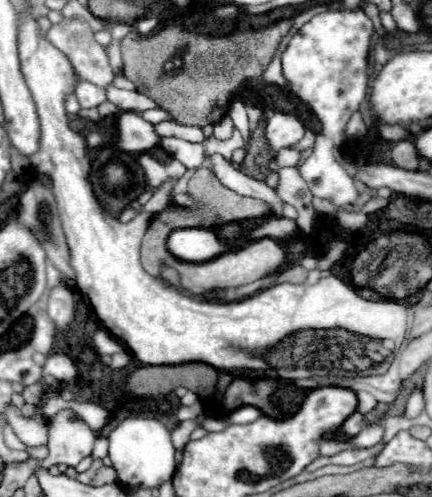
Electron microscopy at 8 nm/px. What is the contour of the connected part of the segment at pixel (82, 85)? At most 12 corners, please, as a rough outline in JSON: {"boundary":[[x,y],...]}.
{"boundary":[[79,81],[75,95],[83,109],[101,105],[105,89]]}

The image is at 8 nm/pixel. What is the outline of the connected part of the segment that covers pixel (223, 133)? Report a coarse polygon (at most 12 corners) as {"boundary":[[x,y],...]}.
{"boundary":[[229,115],[215,123],[213,137],[225,141],[233,133]]}

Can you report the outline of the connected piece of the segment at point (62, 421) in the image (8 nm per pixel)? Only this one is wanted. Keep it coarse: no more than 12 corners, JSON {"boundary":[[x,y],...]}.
{"boundary":[[65,409],[49,421],[42,467],[77,467],[95,433]]}

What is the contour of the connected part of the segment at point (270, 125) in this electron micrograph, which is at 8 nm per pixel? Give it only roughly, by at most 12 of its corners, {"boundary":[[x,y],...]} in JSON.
{"boundary":[[273,113],[265,127],[273,157],[295,147],[303,123],[287,113]]}

